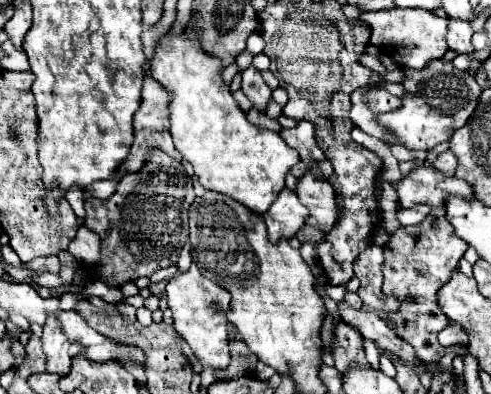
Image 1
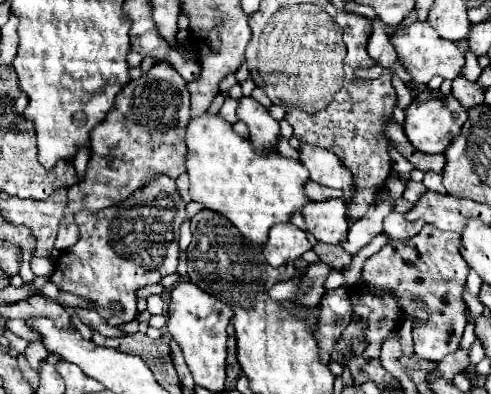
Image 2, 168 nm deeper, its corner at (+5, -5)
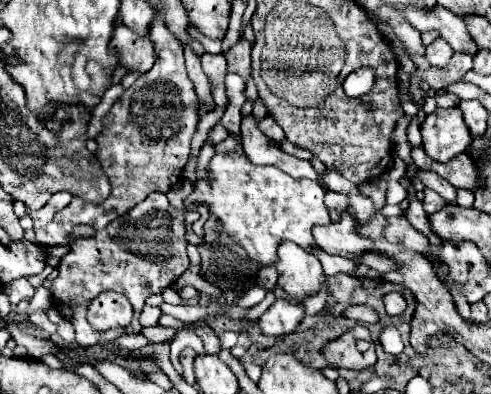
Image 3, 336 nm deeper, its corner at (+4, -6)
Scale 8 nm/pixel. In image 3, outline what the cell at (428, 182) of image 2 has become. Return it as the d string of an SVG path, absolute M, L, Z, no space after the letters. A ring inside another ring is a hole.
M425 188L423 194L425 194L423 206L425 206L425 212L427 212L427 214L433 214L433 212L441 210L441 208L447 204L447 202L445 202L445 200L435 192L435 190L431 190L431 188Z

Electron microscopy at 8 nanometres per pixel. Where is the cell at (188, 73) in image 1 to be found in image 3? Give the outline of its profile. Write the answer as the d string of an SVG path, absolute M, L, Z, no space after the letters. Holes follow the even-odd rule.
M229 152L215 154L209 160L207 174L195 184L189 200L205 204L207 210L223 222L223 228L237 244L261 266L267 266L275 262L281 240L291 240L307 250L315 246L311 228L331 222L323 196L325 190L313 180L295 180L275 166L253 166L247 156Z

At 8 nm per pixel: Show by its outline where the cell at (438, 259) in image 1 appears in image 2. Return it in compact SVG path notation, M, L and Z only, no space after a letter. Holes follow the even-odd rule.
M424 225L420 235L408 241L388 239L388 243L366 261L362 279L372 285L390 287L406 313L410 313L412 297L420 297L426 303L430 319L426 325L416 325L412 331L414 351L422 359L442 361L448 353L460 347L460 339L468 321L468 307L462 297L468 271L470 267L460 255L460 235Z

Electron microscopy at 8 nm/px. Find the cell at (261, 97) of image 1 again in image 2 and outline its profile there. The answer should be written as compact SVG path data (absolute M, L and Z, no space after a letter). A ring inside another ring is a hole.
M242 97L238 101L238 119L244 121L250 129L250 143L258 155L278 151L278 139L280 139L280 127L278 121L274 121L266 107L262 107L252 97Z

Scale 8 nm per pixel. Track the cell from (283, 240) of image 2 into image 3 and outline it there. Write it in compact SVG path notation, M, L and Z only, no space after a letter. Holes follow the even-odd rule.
M287 240L277 248L275 268L279 272L277 284L291 296L291 302L299 302L301 298L319 292L321 282L325 280L317 256Z

